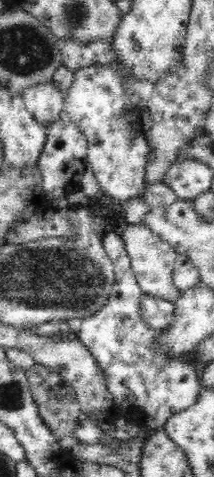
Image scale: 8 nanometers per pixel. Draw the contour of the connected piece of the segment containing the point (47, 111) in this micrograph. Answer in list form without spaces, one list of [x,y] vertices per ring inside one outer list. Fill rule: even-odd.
[[[51,81],[28,87],[24,91],[23,100],[26,109],[42,126],[50,126],[56,122],[64,110],[68,89],[58,89]]]

